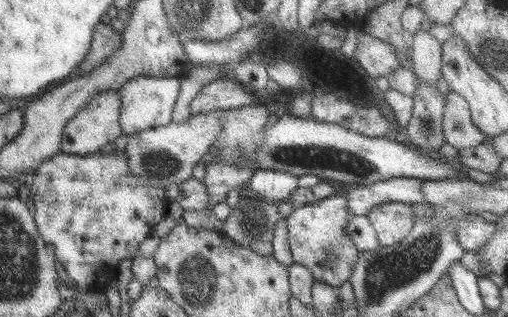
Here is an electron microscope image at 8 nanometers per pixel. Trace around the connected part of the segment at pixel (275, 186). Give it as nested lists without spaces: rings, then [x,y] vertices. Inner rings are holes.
[[[260,169],[254,171],[247,185],[254,195],[262,197],[268,203],[278,204],[291,197],[292,192],[298,187],[298,176]]]

